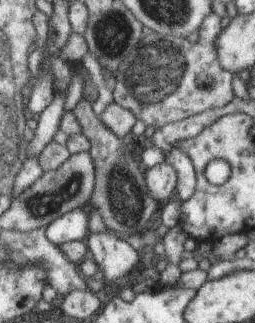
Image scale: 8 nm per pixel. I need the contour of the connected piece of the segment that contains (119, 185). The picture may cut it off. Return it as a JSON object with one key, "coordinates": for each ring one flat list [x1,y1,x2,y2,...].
{"coordinates":[[82,97,72,110,83,124,83,133,91,144,89,152,96,164,95,188,87,209,98,210,107,228,121,238,142,234,151,225,150,218,160,203,149,195,145,174,131,157,132,142,116,137,94,113,92,103]]}

